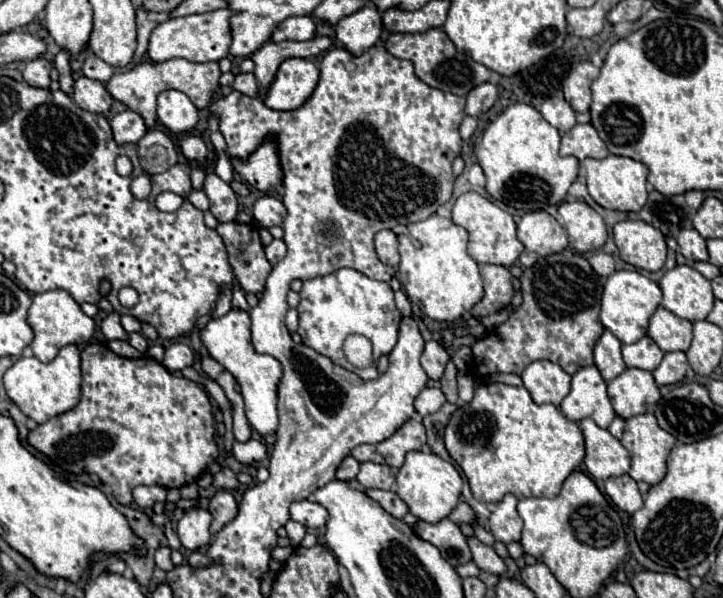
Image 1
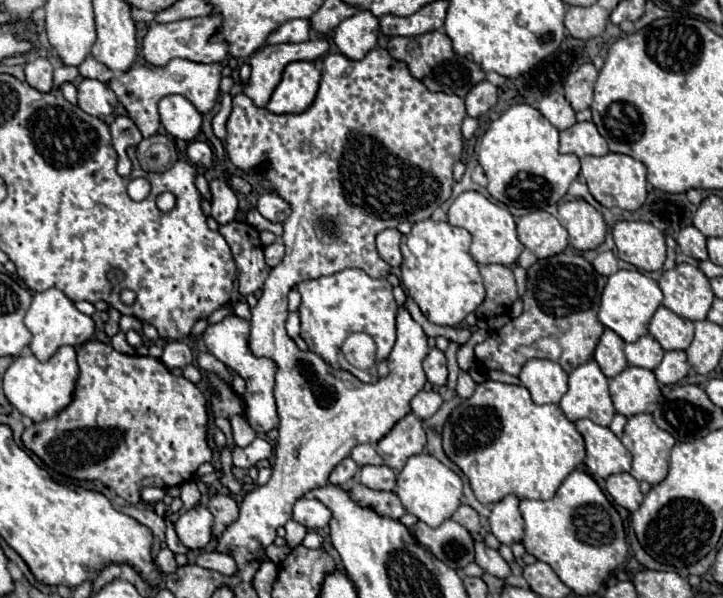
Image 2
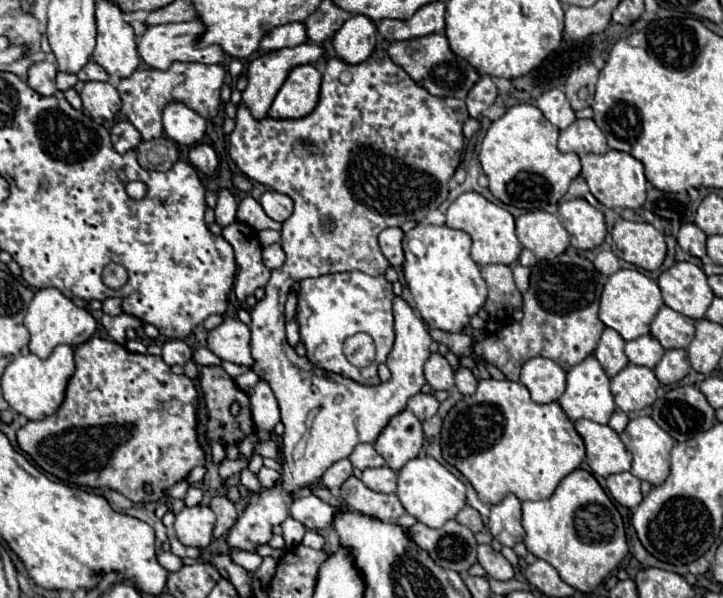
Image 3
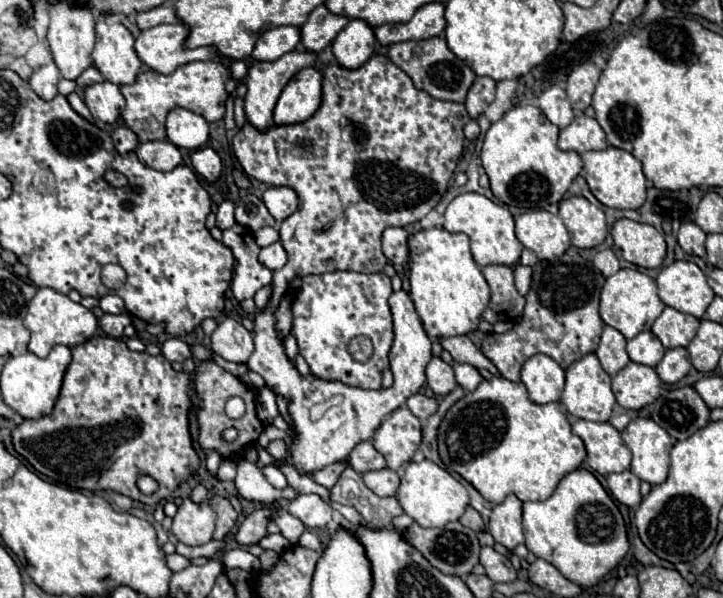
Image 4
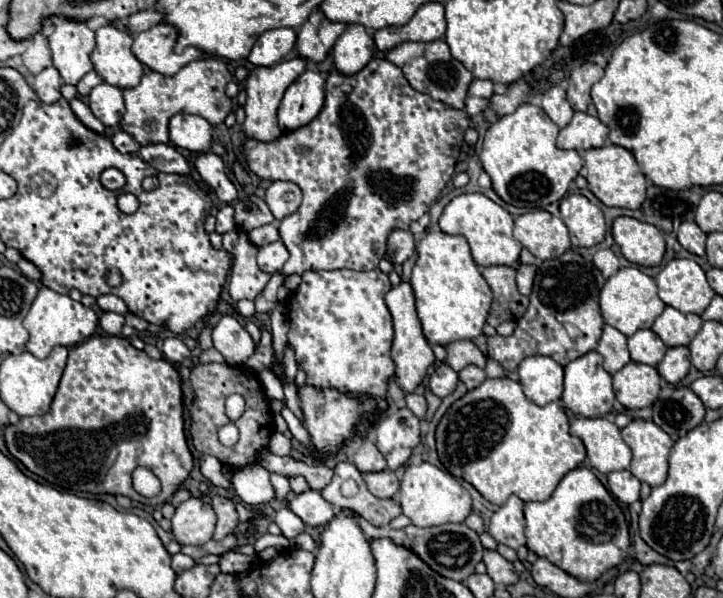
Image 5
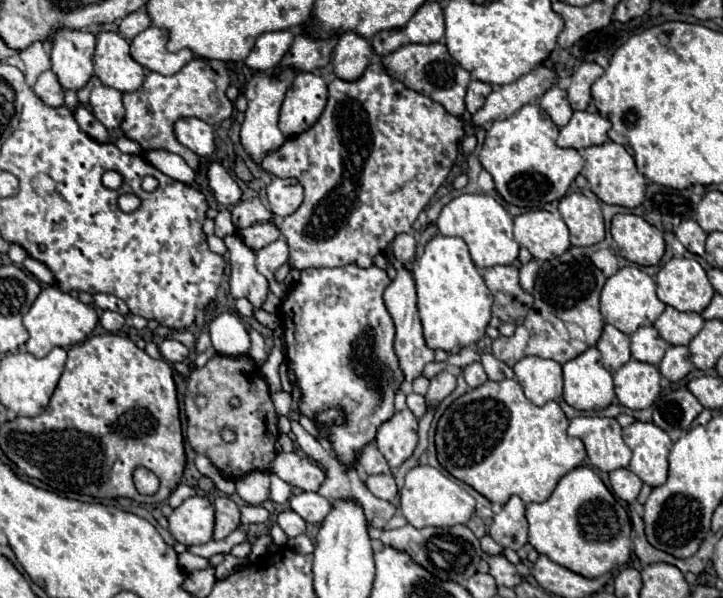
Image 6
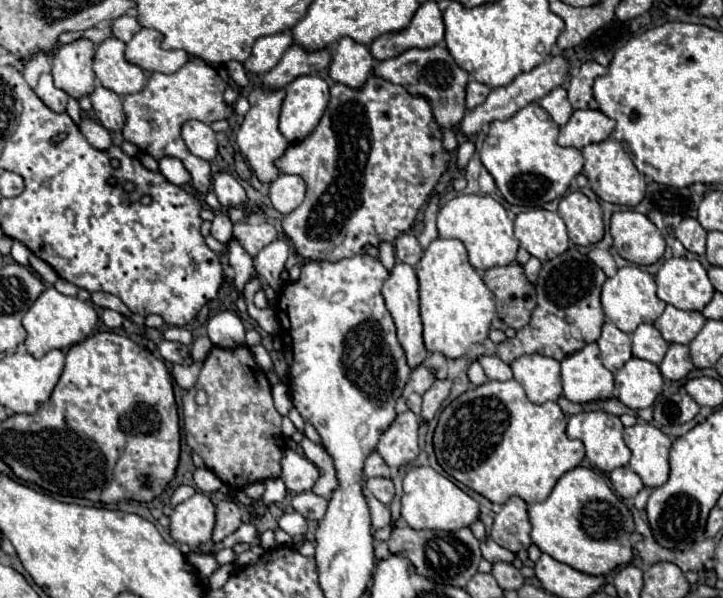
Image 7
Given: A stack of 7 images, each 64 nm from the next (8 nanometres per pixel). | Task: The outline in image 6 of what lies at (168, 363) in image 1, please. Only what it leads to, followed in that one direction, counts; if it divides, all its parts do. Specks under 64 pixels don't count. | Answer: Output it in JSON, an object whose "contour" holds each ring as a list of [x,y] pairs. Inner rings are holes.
{"contour":[[[166,338],[166,340],[160,344],[160,354],[162,354],[162,358],[164,358],[166,362],[176,364],[176,362],[182,362],[182,360],[188,358],[188,348],[186,348],[184,344],[176,342],[176,340],[168,340],[168,338]]]}

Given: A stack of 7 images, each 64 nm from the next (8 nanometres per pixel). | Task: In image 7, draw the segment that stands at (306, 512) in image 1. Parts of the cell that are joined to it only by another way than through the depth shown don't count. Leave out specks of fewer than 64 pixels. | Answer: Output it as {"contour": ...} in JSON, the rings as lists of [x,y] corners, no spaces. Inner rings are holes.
{"contour":[[[302,492],[292,498],[292,506],[306,520],[322,520],[326,514],[326,508],[328,508],[328,500],[314,492]]]}

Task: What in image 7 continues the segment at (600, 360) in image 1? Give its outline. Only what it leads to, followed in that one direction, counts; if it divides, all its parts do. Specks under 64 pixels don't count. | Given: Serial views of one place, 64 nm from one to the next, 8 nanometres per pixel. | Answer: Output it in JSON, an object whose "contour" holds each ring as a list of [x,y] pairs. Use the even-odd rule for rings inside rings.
{"contour":[[[612,322],[604,324],[602,336],[598,338],[598,346],[600,346],[602,362],[610,372],[616,372],[618,368],[622,368],[632,358],[630,336],[626,332],[618,330]]]}

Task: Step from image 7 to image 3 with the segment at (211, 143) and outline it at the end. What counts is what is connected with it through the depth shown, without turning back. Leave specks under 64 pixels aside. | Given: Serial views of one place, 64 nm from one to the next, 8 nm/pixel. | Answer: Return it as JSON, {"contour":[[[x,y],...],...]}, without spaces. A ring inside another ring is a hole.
{"contour":[[[180,102],[164,108],[164,130],[170,140],[182,146],[200,144],[206,134],[206,120]]]}

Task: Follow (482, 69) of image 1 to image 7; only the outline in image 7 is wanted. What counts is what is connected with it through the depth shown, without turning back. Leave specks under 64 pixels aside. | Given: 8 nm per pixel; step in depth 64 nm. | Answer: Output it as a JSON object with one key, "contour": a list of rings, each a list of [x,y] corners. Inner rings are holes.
{"contour":[[[434,46],[434,48],[426,48],[426,50],[408,50],[396,58],[378,62],[374,66],[374,74],[402,86],[408,94],[412,96],[422,96],[430,102],[432,112],[436,122],[442,128],[442,144],[444,148],[454,154],[458,148],[458,140],[456,140],[456,124],[464,118],[466,112],[466,104],[464,104],[464,90],[468,84],[468,72],[464,72],[454,58],[450,56],[450,52],[444,46]]]}

